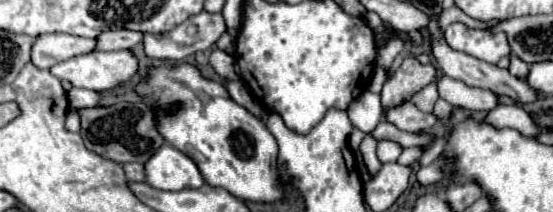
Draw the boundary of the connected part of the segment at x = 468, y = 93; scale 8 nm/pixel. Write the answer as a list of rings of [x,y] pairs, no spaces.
[[[443,77],[439,81],[439,95],[449,101],[451,105],[469,109],[469,111],[481,111],[487,113],[499,105],[499,97],[489,89],[475,89],[467,87],[463,81],[447,79]]]

